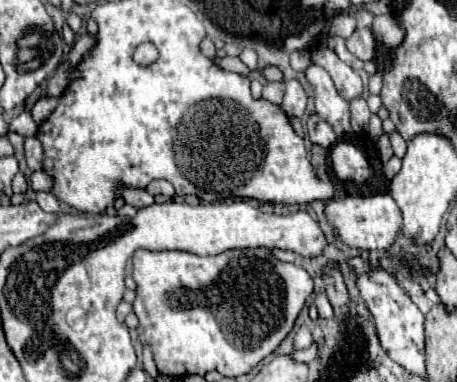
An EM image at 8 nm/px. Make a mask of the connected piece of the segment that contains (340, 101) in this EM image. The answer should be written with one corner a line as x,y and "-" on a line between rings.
309,65
303,73
309,85
313,87
313,97
315,97
315,107
317,107
319,117
327,121
335,129
337,135
349,133
351,131
349,101
339,95
329,73
319,65

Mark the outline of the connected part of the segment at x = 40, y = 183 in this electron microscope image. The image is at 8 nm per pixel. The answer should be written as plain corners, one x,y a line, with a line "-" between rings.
33,171
33,175
31,175
31,187
35,191
49,191
53,187
53,179
47,177
43,171

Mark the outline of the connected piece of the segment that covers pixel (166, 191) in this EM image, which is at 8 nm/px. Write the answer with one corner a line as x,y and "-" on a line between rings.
165,179
151,181
151,183
147,185
147,191
149,191
151,195
165,195
165,197
173,197
173,195
175,195
173,185
171,185
169,181
165,181

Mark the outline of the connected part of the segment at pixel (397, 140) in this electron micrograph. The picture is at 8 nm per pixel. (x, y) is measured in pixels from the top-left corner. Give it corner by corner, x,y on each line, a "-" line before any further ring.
393,131
391,135
391,145
393,145
393,153
397,155
397,157
403,157
405,155
405,149
407,149
407,141
397,133
397,131

